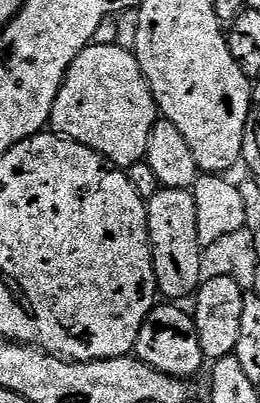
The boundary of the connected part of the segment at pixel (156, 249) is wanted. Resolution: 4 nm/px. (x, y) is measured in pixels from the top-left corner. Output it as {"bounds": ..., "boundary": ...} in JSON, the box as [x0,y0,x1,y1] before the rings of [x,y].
{"bounds":[147,187,202,301],"boundary":[[[162,187],[147,201],[149,218],[149,241],[152,247],[154,273],[157,289],[169,301],[185,301],[201,286],[200,273],[202,245],[195,221],[195,197],[192,190]]]}

